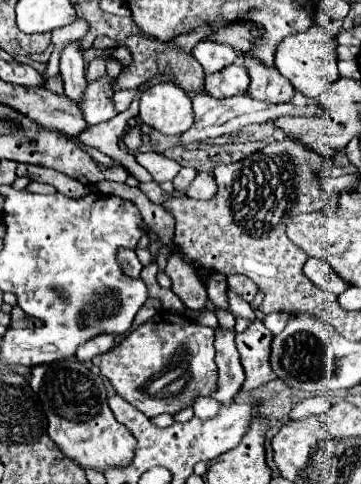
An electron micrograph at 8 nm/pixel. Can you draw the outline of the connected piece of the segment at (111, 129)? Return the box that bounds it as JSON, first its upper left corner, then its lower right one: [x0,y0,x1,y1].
[79,99,153,183]

